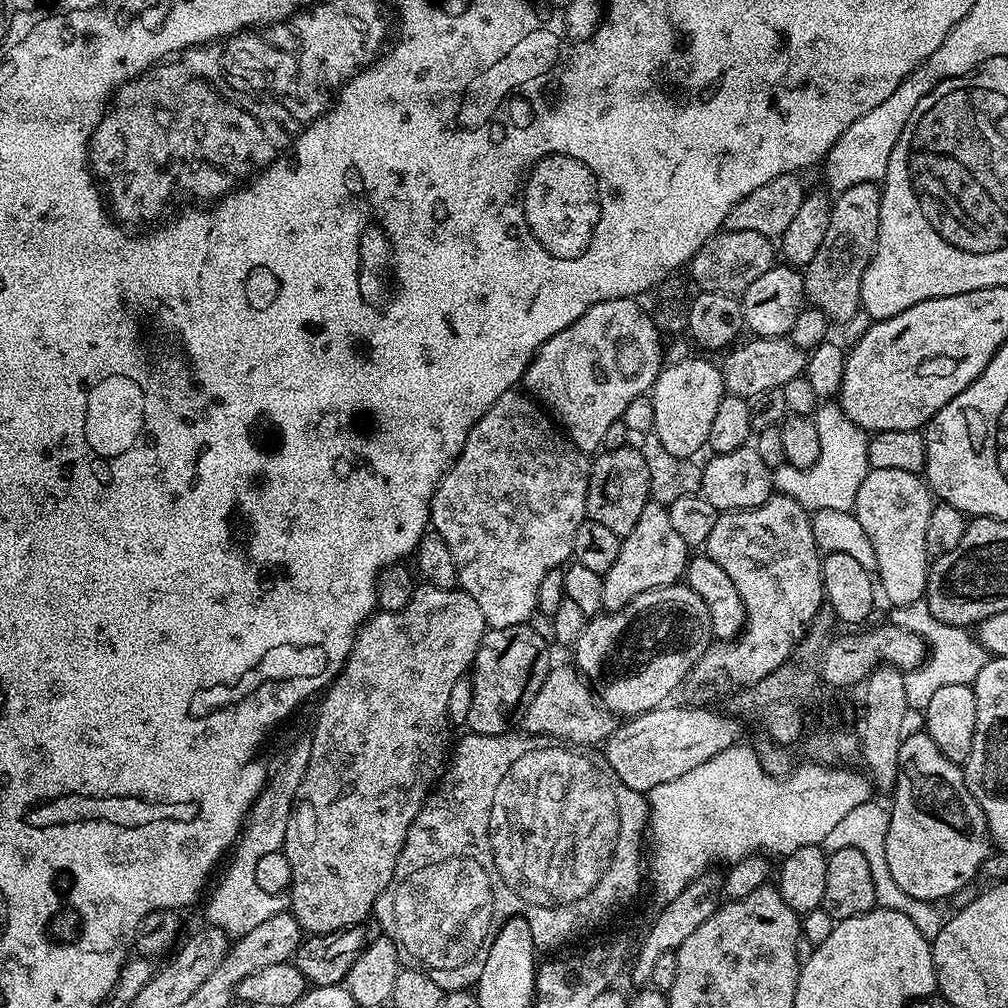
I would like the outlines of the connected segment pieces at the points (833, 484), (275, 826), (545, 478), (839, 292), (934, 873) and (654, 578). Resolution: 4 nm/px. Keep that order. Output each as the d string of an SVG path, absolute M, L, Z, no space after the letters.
M824 402L817 407L814 419L818 426L818 442L822 445L822 450L818 450L818 462L810 466L803 474L788 474L792 476L773 475L772 486L779 495L789 496L798 501L805 510L821 512L822 510L842 510L849 511L856 503L858 486L862 486L862 478L866 478L869 472L868 466L868 441L869 433L858 427L846 414L841 412L839 403Z
M311 727L300 729L292 742L278 772L273 776L271 773L269 780L265 783L265 788L253 804L246 820L247 824L234 846L231 857L233 860L206 906L207 920L205 921L211 927L221 929L230 938L245 936L259 923L266 922L274 914L287 911L290 906L290 900L286 894L274 895L261 889L255 877L255 871L258 858L283 849L293 802L296 800L298 788L302 784L302 778L305 777L306 768L310 762L313 750L313 729Z
M520 390L502 394L502 398L498 398L494 402L494 406L490 406L490 410L486 410L486 414L482 414L482 418L478 418L478 422L470 430L458 458L452 461L448 473L440 479L436 493L432 496L430 528L431 531L439 534L442 542L446 542L446 546L450 546L450 554L454 554L454 566L458 570L460 579L459 587L468 592L470 598L474 598L474 602L478 602L478 607L482 609L482 618L488 628L505 628L506 626L529 623L533 619L532 612L537 611L538 586L542 583L542 577L549 570L569 563L574 542L574 530L578 530L578 526L586 519L589 467L589 457L581 452L578 445L568 439L567 435L554 423L553 417L535 399L529 398Z
M875 183L850 186L835 197L828 214L826 238L822 238L822 246L818 246L818 254L810 258L810 262L802 270L804 278L804 298L809 305L820 308L828 316L829 321L843 326L851 324L861 311L860 290L862 274L866 274L866 266L870 262L872 252L878 240L878 214L880 213L880 188Z
M909 731L900 741L900 769L885 842L886 865L906 894L941 902L980 876L980 867L993 851L994 841L988 835L988 819L964 785L963 767L946 758L927 731L919 731Z
M655 502L648 503L642 510L642 515L638 517L634 530L630 530L630 534L621 539L618 559L614 562L614 566L610 566L610 570L603 573L604 608L608 612L617 612L619 608L638 598L638 594L662 588L666 584L677 583L683 577L689 559L688 544L682 542L682 537L674 531L667 507Z

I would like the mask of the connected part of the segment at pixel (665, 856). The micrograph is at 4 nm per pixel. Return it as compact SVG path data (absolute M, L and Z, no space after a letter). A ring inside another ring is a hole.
M737 742L731 744L726 750L722 750L722 754L714 754L714 758L710 758L706 762L702 762L702 766L694 766L694 770L682 774L682 778L673 778L671 782L662 782L662 786L654 786L654 790L650 790L646 795L648 798L648 811L650 813L650 833L652 832L652 861L647 861L646 868L652 871L652 884L656 887L656 892L661 896L661 901L667 902L678 898L678 894L683 890L697 874L703 873L705 869L716 859L728 860L727 862L735 862L737 860L745 860L747 856L753 854L763 854L769 858L783 858L789 856L794 850L798 850L802 846L814 846L815 844L823 845L826 834L830 834L830 830L834 830L834 826L838 826L838 822L842 822L842 818L846 818L846 814L850 814L850 810L854 810L854 806L862 806L868 800L873 799L874 789L867 775L861 774L859 771L851 772L848 766L829 766L819 762L807 762L799 768L793 767L788 775L778 777L771 776L759 764L758 754L755 752L751 743Z

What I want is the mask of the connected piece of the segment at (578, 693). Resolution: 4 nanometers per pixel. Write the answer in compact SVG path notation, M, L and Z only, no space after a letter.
M571 663L549 667L546 678L534 694L518 724L527 735L551 738L572 746L600 746L616 731L618 720L600 703L595 691Z

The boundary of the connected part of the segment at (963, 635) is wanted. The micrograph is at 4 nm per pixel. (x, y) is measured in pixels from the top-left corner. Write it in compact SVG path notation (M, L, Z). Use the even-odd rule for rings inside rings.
M924 599L905 608L893 607L891 611L891 623L920 636L927 648L927 656L921 664L916 669L904 672L906 702L909 709L923 710L930 698L934 698L938 686L971 685L978 678L978 670L982 670L982 666L988 664L990 653L974 639L973 633L966 628L938 622L938 618L930 614L930 608Z

